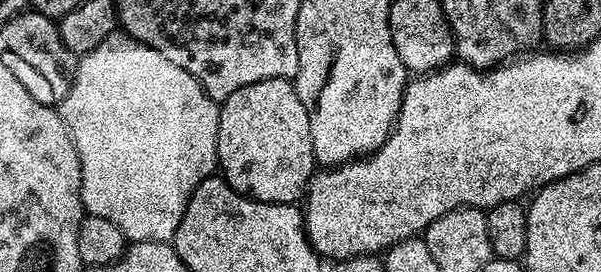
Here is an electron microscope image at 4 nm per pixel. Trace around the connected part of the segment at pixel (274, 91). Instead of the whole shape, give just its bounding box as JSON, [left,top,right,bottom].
[217,79,316,204]

